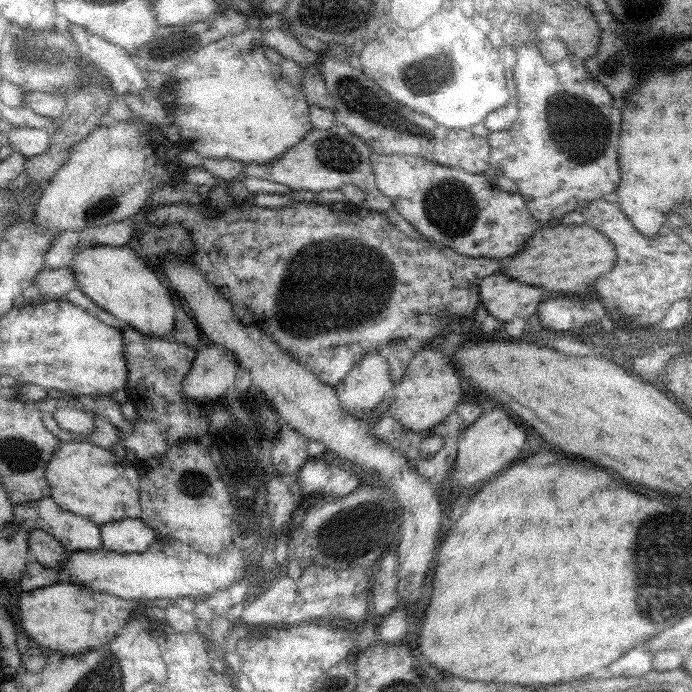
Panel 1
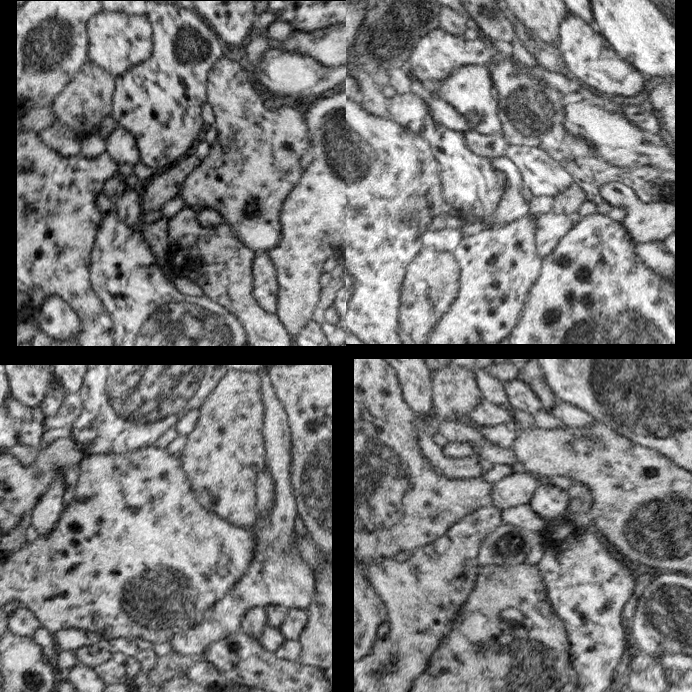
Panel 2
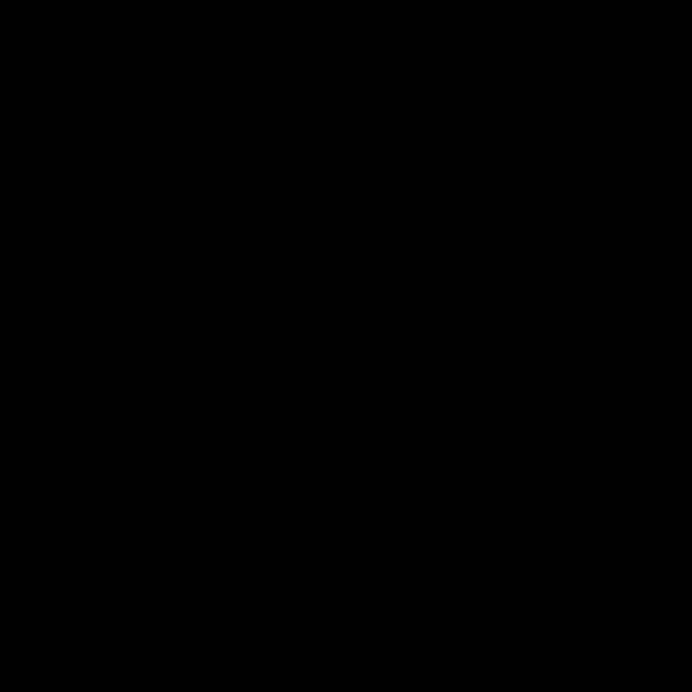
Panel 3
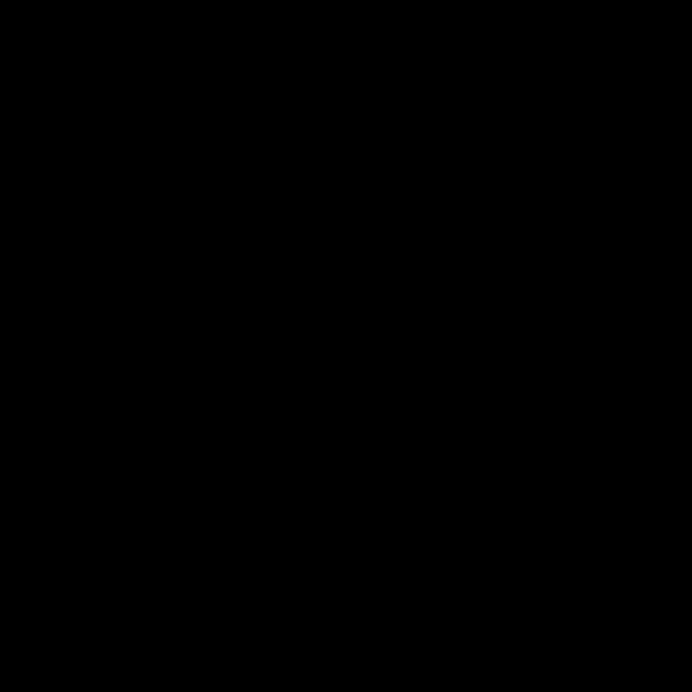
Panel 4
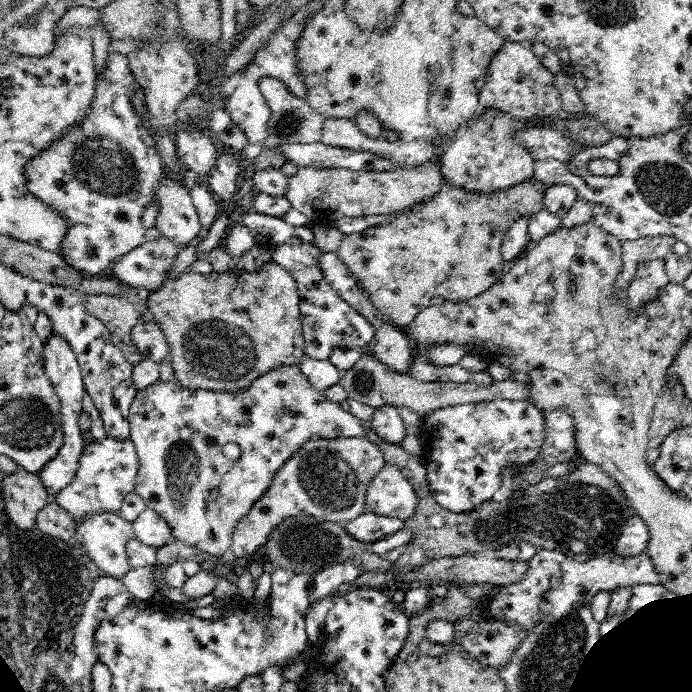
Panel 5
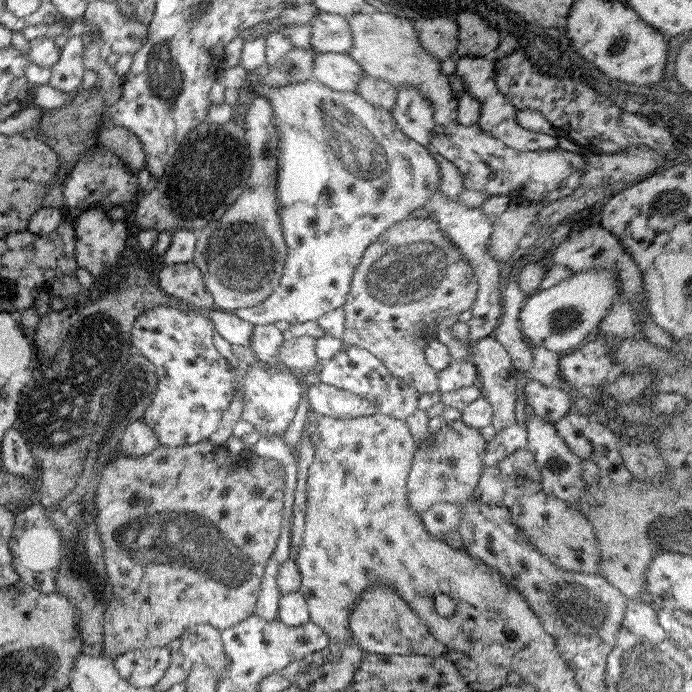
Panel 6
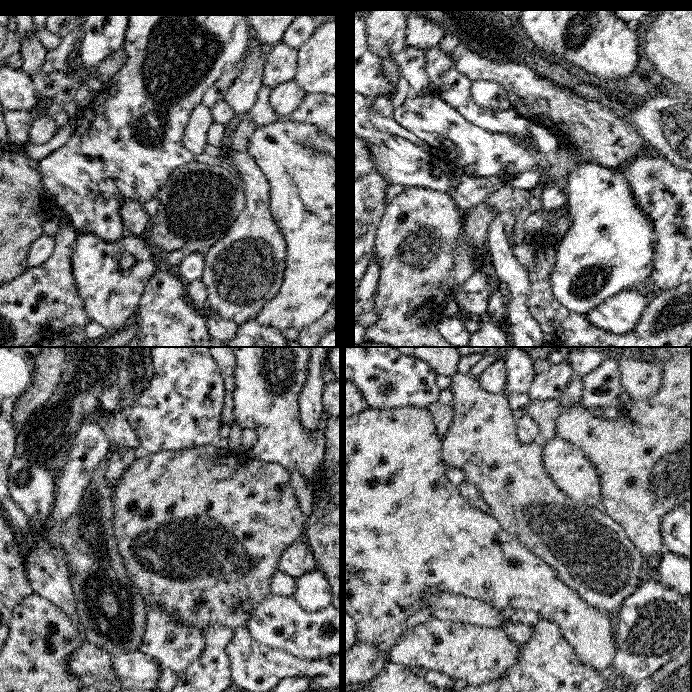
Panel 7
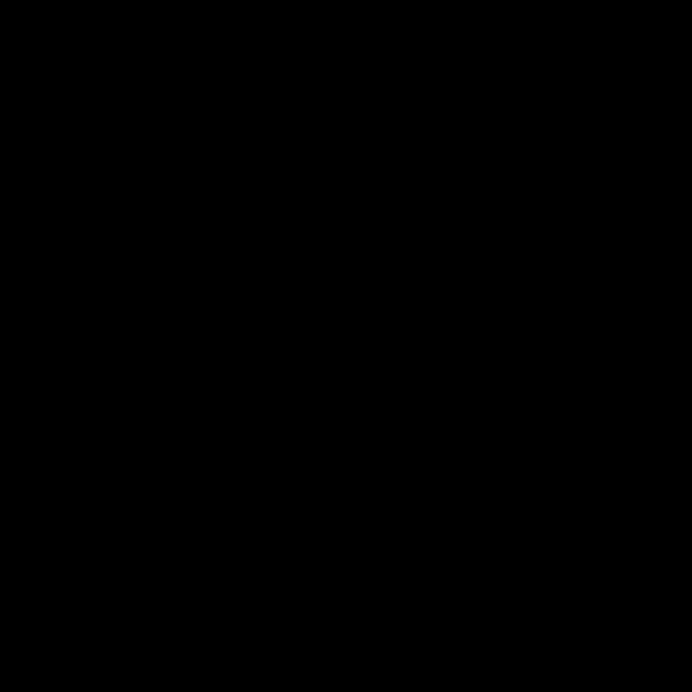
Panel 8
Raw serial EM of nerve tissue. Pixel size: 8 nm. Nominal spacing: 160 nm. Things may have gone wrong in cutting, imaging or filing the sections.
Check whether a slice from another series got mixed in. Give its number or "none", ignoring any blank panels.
1

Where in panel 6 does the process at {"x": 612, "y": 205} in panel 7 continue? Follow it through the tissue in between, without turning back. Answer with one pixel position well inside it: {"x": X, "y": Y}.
{"x": 566, "y": 316}

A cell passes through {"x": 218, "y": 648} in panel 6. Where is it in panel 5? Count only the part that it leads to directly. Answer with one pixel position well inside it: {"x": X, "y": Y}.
{"x": 651, "y": 277}

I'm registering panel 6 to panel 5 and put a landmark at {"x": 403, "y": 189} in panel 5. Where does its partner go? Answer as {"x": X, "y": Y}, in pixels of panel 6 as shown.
{"x": 408, "y": 510}

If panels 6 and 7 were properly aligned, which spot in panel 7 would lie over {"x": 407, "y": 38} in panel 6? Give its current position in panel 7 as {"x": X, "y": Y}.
{"x": 360, "y": 36}

